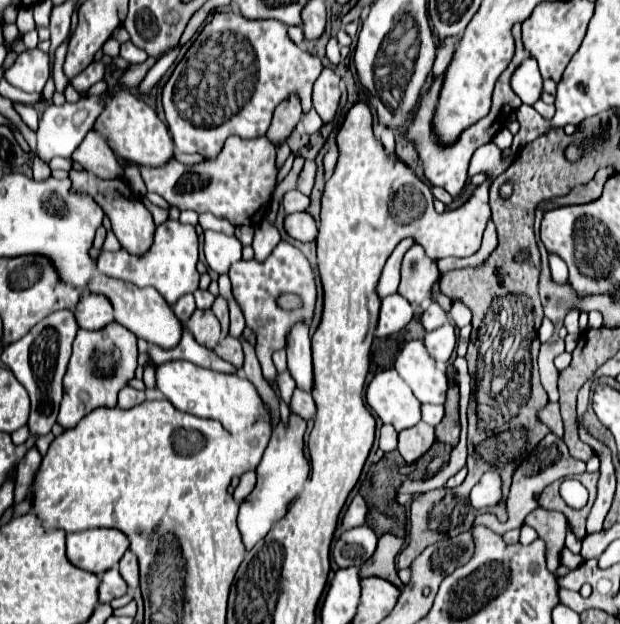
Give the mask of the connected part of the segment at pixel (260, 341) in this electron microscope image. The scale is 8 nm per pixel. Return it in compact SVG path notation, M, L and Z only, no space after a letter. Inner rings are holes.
M279 241L279 245L273 249L273 253L261 263L257 259L241 259L229 269L229 279L231 279L231 289L237 305L243 311L247 327L257 335L257 359L263 367L263 377L279 387L277 383L277 369L271 361L273 351L285 349L287 347L287 335L297 323L307 323L311 325L313 315L315 315L315 303L317 303L317 273L313 271L311 263L307 257L293 247L289 241ZM281 293L297 293L303 299L303 309L297 311L283 311L275 305L275 299Z

